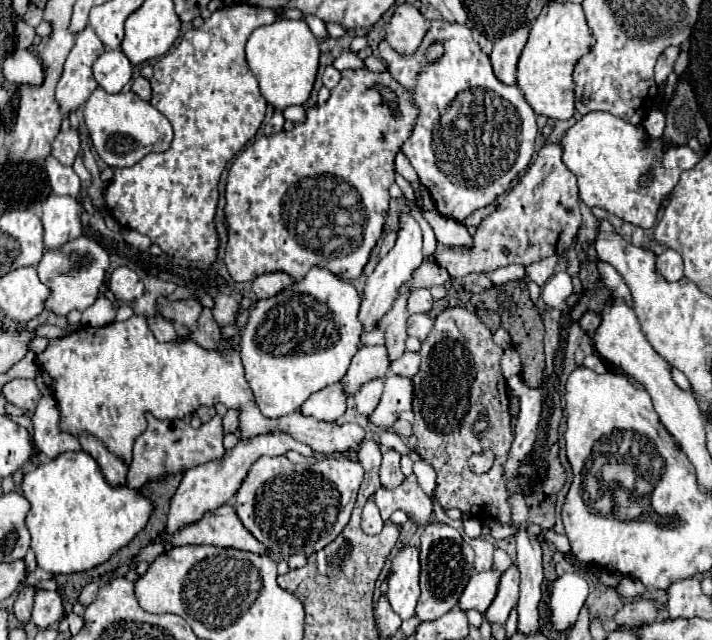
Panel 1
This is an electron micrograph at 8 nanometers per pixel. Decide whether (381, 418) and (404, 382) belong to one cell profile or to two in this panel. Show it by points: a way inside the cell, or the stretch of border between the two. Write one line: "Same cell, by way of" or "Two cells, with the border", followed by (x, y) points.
Same cell, by way of (386, 399)

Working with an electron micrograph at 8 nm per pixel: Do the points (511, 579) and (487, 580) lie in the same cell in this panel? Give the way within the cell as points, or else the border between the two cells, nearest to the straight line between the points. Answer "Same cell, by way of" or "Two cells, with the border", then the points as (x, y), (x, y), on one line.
Two cells, with the border (483, 614), (490, 608), (490, 605), (492, 604), (494, 597), (496, 597), (501, 574)

